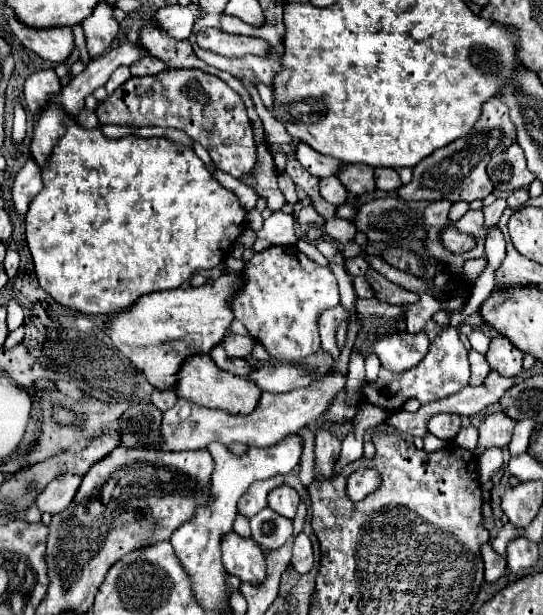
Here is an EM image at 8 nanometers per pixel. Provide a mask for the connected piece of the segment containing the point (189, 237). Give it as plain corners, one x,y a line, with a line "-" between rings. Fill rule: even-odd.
48,107
48,111
44,111
44,115
40,115
40,119
36,119
36,123
34,123
30,155
36,161
36,165
40,167
42,181
44,181
44,189
32,199
30,209
26,213
26,241
30,247
32,259
34,259
38,283
56,303
60,303
68,309
80,311
84,315
118,313
118,311
130,307
138,297
142,297
146,293
182,287
184,283
190,281
190,275
196,269
214,269
216,265
220,265
224,261
226,253
232,249
232,245
238,241
238,237
242,235
242,231
246,227
246,211
242,209
238,197
230,189
222,187
208,173
204,163
192,149
180,147
164,137
144,139
144,137
128,135
128,137
110,139
100,131
100,127
84,129
78,125
76,119
72,119
72,115
64,115
64,111
60,111
60,107

